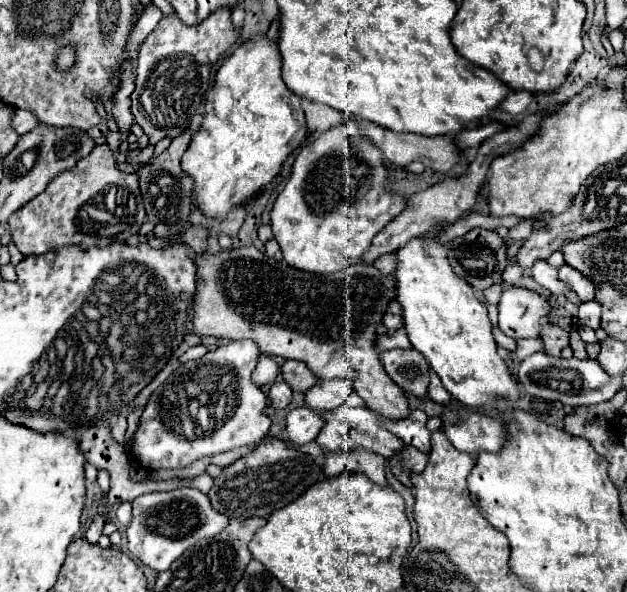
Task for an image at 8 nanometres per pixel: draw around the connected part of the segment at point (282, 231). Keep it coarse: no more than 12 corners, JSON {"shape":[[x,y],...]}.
{"shape":[[358,122],[300,150],[270,214],[288,266],[332,274],[404,210]]}

